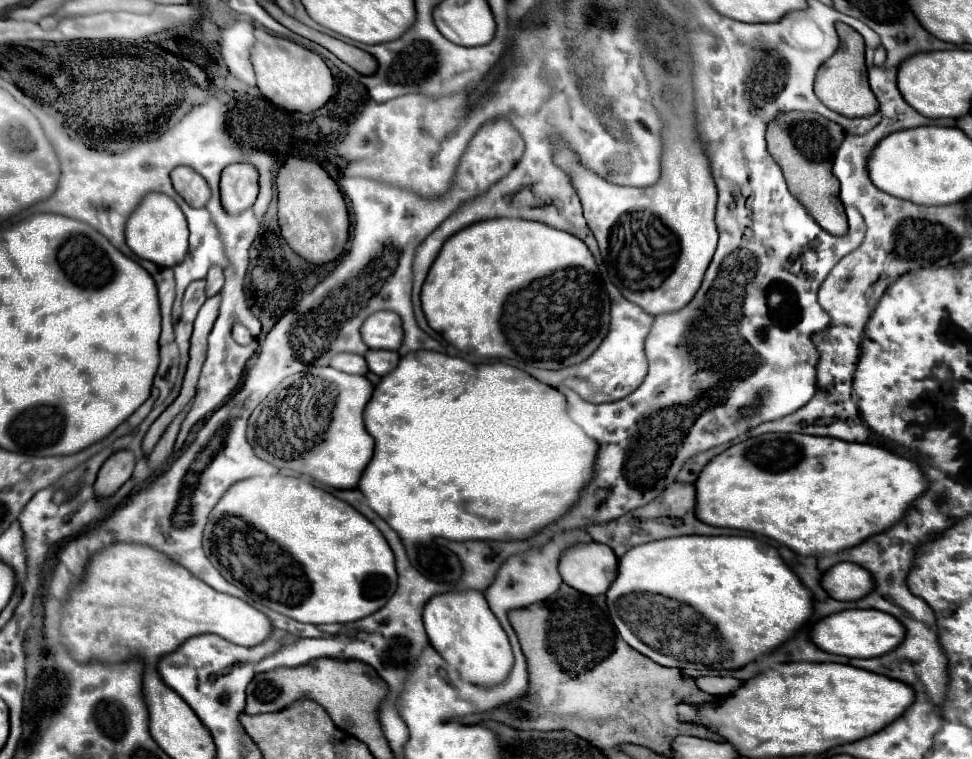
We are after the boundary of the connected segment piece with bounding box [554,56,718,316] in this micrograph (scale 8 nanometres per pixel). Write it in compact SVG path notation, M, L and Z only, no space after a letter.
M642 56L642 70L650 82L652 104L664 122L660 180L648 188L630 188L630 186L612 184L612 182L600 178L598 174L594 174L592 170L588 170L586 166L582 166L578 154L574 150L566 148L566 144L560 140L556 140L558 148L554 150L554 164L560 166L570 176L570 182L582 202L588 228L592 230L592 234L598 242L602 260L604 260L604 264L610 264L608 274L610 274L610 280L614 282L614 286L618 286L618 290L622 292L622 296L626 300L632 300L648 314L658 316L664 312L676 312L680 308L684 308L694 298L694 294L698 292L698 288L702 284L704 272L714 256L716 242L718 242L718 230L714 224L718 194L716 194L716 184L714 184L712 170L710 170L710 160L706 156L704 144L700 142L700 136L696 130L696 116L690 110L690 104L672 108L670 102L660 100L662 70L656 66L654 60L644 60L644 56Z

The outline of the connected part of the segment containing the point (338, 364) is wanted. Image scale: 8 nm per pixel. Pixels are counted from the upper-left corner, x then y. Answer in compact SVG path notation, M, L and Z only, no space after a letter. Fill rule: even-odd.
M348 352L336 354L330 360L330 366L336 368L336 370L340 370L340 372L346 372L346 374L366 374L368 372L364 356L360 356L360 354L348 354Z

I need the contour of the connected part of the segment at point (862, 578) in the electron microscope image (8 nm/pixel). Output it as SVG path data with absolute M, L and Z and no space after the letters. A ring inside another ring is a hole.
M840 562L834 564L834 568L828 568L822 574L820 584L834 600L860 600L874 588L870 574L850 562Z

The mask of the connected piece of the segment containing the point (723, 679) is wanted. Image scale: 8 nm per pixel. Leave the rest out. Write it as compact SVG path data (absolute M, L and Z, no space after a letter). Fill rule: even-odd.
M700 676L696 678L696 686L712 696L728 696L732 694L742 682L730 676Z

